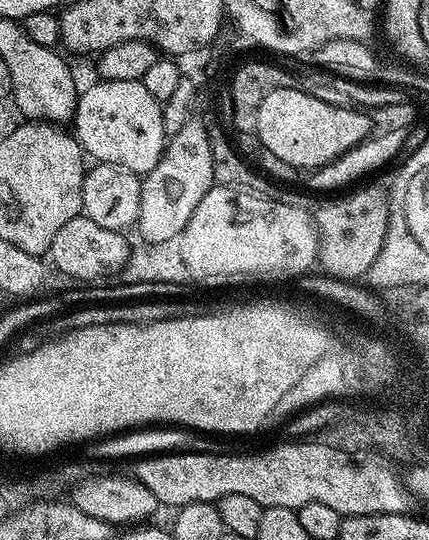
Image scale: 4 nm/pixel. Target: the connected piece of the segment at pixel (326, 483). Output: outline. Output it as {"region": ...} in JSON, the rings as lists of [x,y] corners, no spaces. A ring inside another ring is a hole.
{"region":[[[286,441],[281,443],[278,447],[273,447],[270,451],[261,451],[258,455],[229,455],[229,453],[222,454],[205,454],[199,451],[184,451],[180,453],[162,453],[151,454],[148,457],[141,457],[136,460],[132,465],[133,475],[132,478],[136,482],[147,485],[147,489],[151,489],[151,493],[155,493],[158,504],[164,505],[165,503],[172,509],[180,509],[191,505],[192,503],[217,503],[223,497],[228,495],[242,495],[243,497],[251,497],[251,501],[259,501],[262,509],[267,507],[292,507],[294,509],[307,505],[307,501],[319,501],[323,505],[328,505],[331,509],[335,509],[341,516],[347,515],[403,515],[410,510],[409,495],[411,499],[411,491],[408,486],[406,488],[401,484],[401,479],[397,476],[397,471],[392,462],[384,454],[378,453],[376,450],[360,450],[354,453],[344,451],[343,449],[329,447],[324,441],[318,443],[307,443],[311,441]]]}

